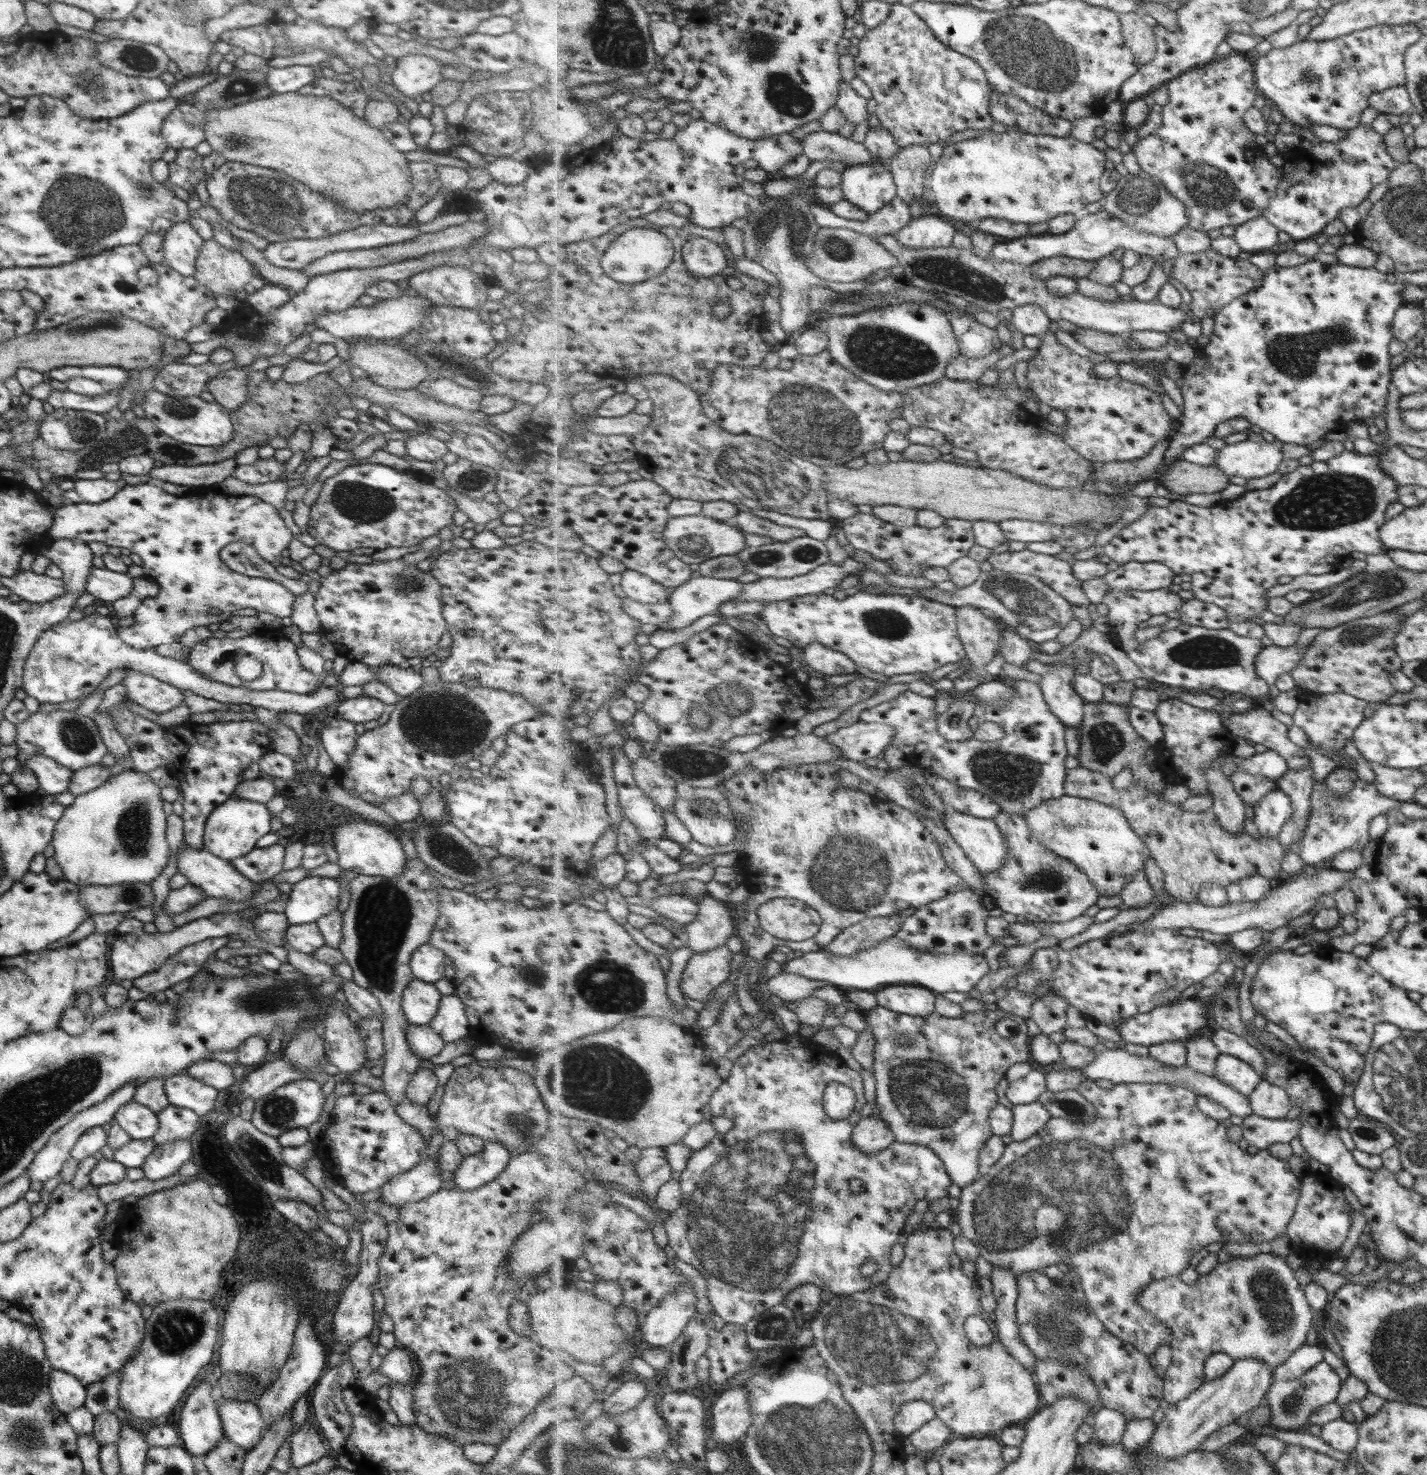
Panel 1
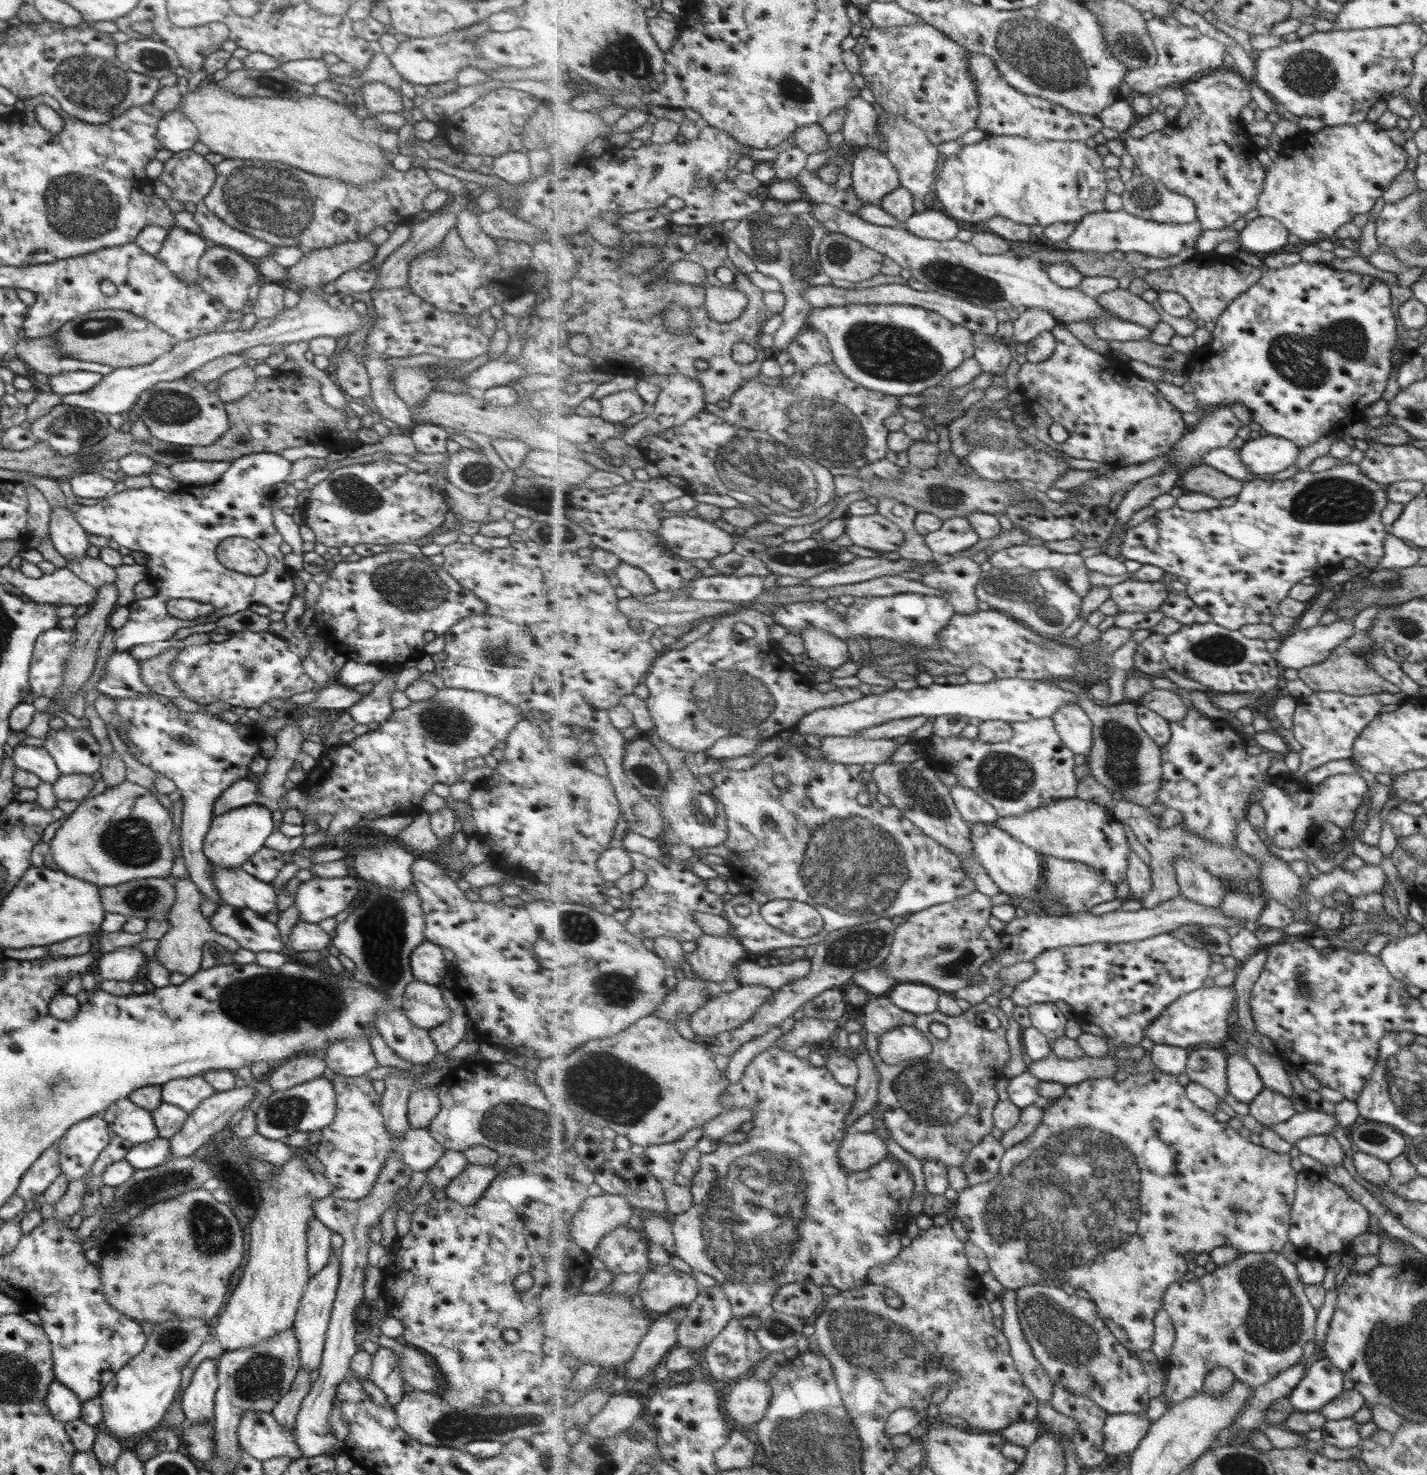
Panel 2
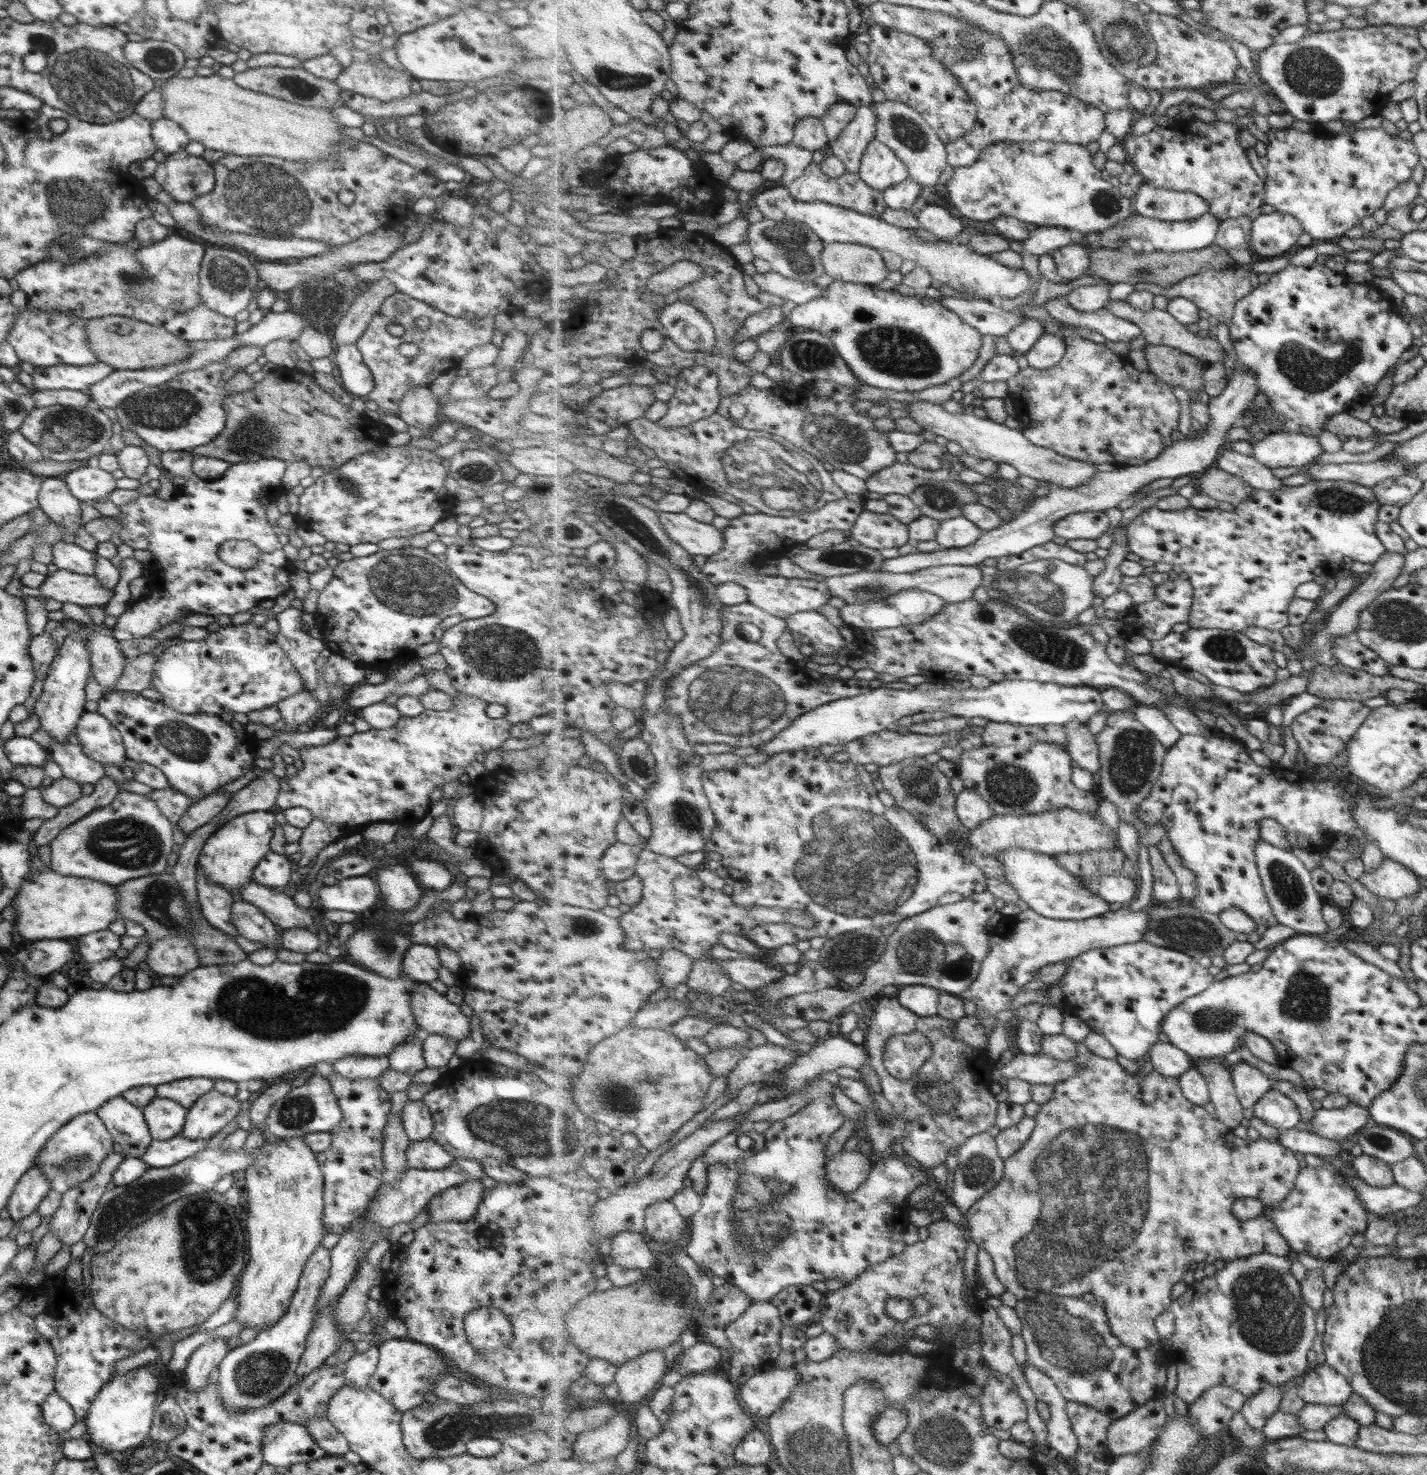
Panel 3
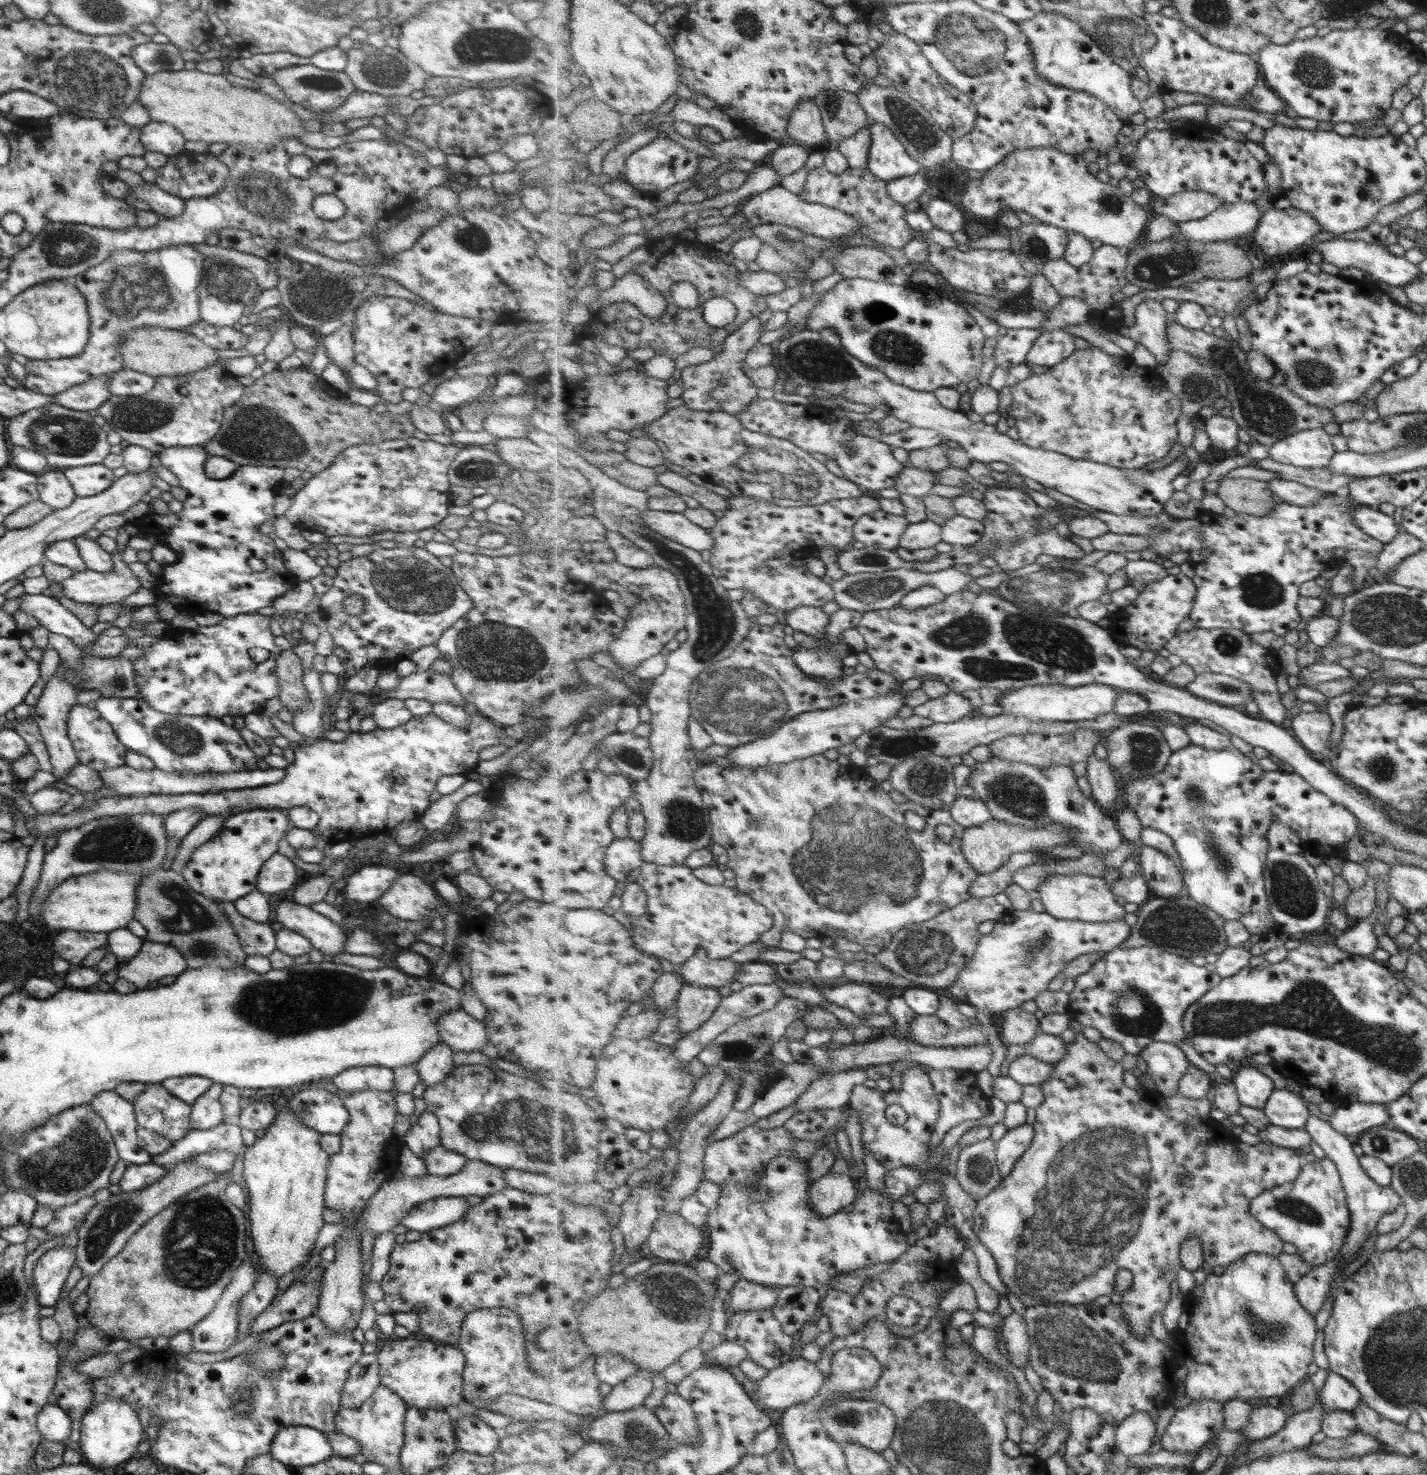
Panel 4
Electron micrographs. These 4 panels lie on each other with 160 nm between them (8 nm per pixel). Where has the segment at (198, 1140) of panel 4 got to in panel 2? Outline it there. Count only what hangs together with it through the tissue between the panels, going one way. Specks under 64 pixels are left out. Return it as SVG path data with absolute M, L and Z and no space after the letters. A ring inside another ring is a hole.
M155 1137L149 1142L132 1145L124 1160L134 1169L147 1170L163 1164L168 1156L170 1156L168 1139Z

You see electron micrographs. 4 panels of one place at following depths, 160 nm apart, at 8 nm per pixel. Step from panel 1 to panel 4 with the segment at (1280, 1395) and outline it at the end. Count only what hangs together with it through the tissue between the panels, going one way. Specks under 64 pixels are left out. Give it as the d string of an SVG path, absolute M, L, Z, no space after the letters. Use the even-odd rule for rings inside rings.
M1330 1371L1319 1391L1318 1398L1325 1407L1351 1412L1358 1406L1361 1395L1352 1383L1343 1378L1343 1375Z

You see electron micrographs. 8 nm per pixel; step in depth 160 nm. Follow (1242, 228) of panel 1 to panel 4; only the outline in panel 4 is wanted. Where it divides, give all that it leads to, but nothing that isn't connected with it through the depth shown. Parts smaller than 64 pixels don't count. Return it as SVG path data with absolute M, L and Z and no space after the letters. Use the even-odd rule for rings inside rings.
M1290 206L1265 211L1251 235L1255 244L1269 257L1289 254L1302 244L1312 243L1322 226L1306 210Z

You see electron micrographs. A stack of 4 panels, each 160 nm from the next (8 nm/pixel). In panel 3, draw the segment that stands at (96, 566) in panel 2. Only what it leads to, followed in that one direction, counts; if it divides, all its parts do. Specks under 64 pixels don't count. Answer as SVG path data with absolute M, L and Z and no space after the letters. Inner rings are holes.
M57 541L51 546L52 563L59 570L66 570L75 574L92 575L94 569L93 551L85 551L73 542Z

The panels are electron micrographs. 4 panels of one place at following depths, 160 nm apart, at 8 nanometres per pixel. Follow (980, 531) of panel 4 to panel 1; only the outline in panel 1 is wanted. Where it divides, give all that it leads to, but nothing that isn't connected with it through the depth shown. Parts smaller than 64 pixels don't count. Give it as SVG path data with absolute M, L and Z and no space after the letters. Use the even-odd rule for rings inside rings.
M858 512L856 516L843 520L843 531L849 542L857 549L870 553L885 561L903 576L924 576L927 567L951 566L959 558L966 557L975 546L974 522L962 518L950 518L939 527L899 527L899 524L875 516L873 513Z

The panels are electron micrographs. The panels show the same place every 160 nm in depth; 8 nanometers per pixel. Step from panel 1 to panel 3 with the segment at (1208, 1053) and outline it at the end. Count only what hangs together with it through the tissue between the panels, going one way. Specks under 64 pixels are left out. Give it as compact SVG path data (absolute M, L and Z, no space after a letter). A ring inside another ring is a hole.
M1207 1058L1193 1059L1193 1066L1197 1067L1207 1081L1212 1104L1213 1116L1224 1122L1227 1128L1233 1130L1244 1123L1244 1106L1238 1097L1232 1077L1231 1067Z

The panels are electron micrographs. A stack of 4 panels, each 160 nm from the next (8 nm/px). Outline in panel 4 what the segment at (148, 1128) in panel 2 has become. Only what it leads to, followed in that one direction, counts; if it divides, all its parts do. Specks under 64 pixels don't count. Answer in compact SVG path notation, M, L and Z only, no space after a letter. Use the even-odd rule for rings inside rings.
M104 1090L91 1099L91 1108L106 1124L118 1157L130 1164L151 1162L151 1156L137 1144L133 1107L114 1090Z

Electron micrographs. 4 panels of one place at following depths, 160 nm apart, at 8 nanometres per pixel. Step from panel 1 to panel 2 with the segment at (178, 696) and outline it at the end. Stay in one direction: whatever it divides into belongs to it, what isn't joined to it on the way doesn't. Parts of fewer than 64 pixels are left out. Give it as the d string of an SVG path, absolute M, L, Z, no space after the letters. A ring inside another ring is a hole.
M113 650L109 654L94 688L112 699L139 698L152 694L142 685L138 661L128 651Z

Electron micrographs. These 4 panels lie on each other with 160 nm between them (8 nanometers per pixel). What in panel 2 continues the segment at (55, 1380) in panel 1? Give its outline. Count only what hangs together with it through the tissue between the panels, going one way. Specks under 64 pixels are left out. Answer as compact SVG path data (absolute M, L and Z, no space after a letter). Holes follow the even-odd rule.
M55 1380L49 1383L45 1404L49 1414L59 1423L65 1424L80 1418L81 1402L66 1386Z

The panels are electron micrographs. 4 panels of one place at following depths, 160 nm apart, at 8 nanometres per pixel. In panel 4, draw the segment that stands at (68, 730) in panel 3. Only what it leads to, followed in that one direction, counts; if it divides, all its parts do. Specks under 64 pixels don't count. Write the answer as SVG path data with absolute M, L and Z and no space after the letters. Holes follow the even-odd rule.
M54 674L47 682L42 693L39 695L37 703L33 706L33 713L29 716L33 722L37 723L39 734L43 740L49 763L51 763L50 774L61 781L71 773L71 769L77 765L77 760L67 733L65 733L65 722L67 722L67 713L69 709L75 706L75 690L70 684L67 684L58 674Z

